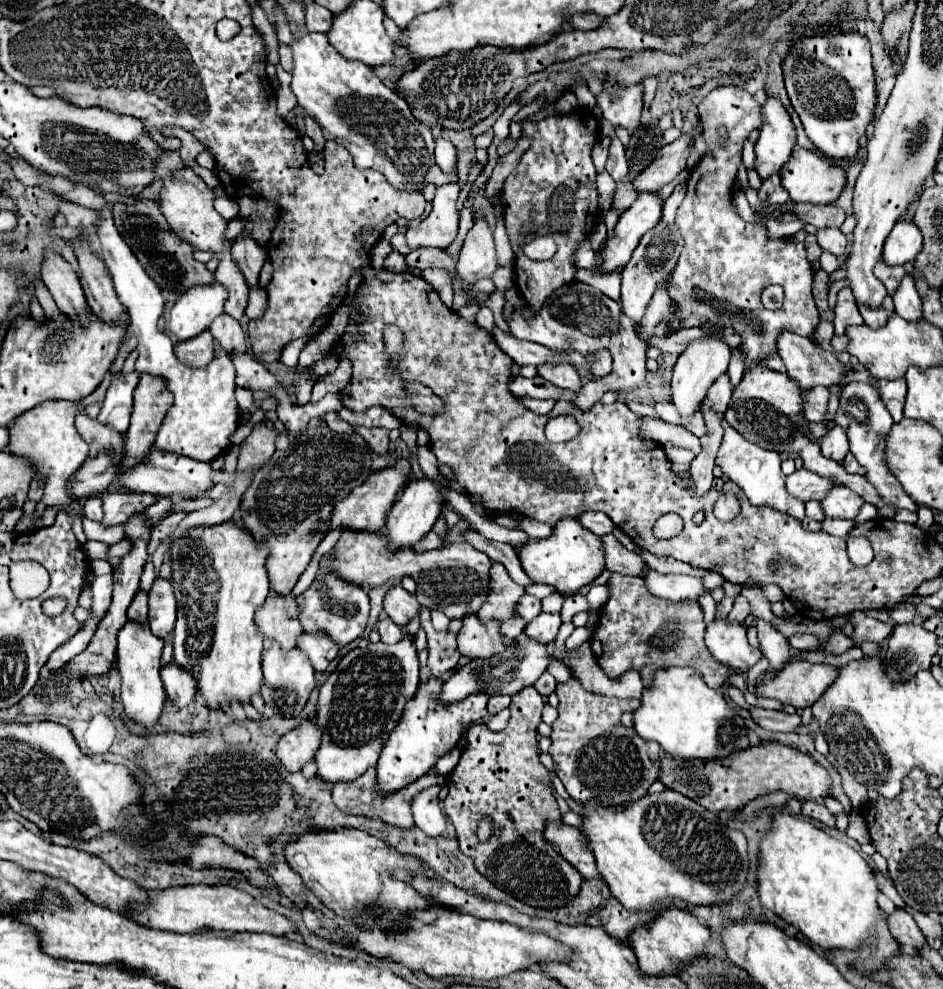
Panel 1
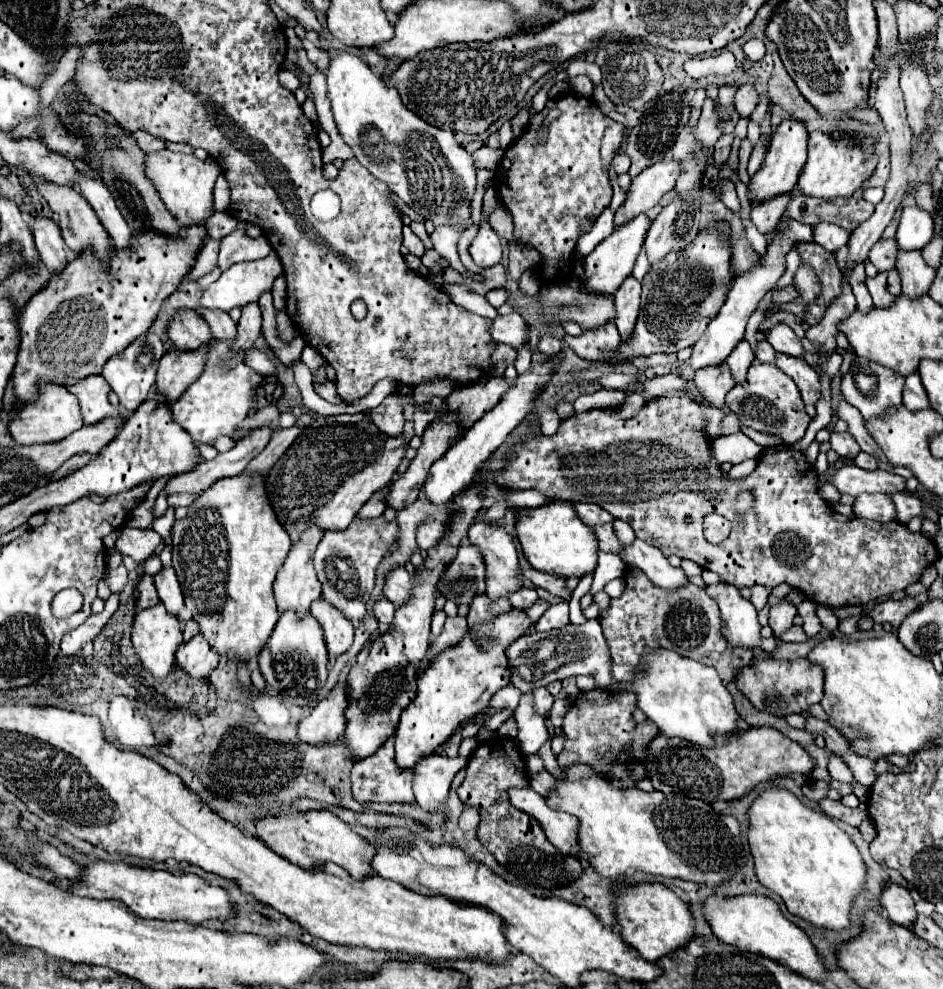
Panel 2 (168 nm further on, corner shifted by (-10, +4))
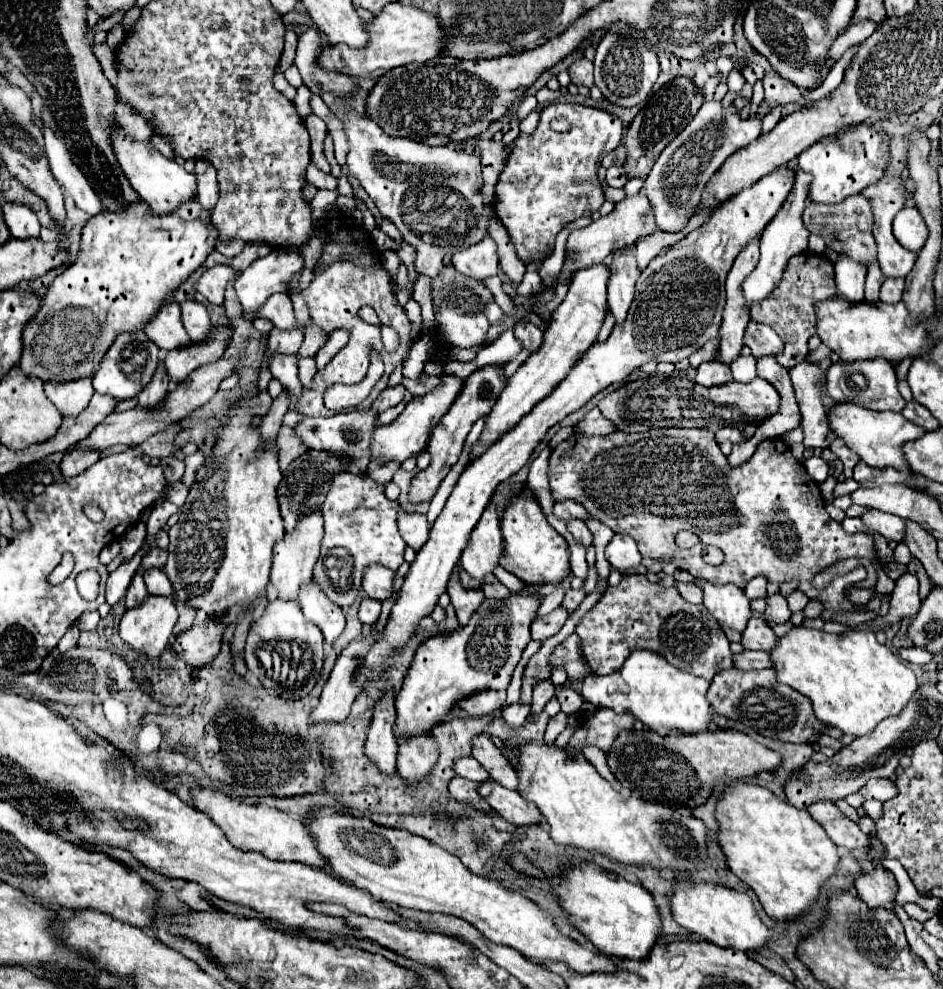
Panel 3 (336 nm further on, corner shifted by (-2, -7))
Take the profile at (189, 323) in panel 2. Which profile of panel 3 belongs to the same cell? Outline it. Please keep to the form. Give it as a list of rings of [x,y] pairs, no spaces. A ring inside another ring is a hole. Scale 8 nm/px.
[[[169,299],[163,305],[163,309],[159,309],[159,315],[155,315],[155,319],[151,319],[151,323],[143,327],[143,331],[159,349],[165,349],[165,351],[185,347],[191,343],[181,323],[181,309],[173,299]]]

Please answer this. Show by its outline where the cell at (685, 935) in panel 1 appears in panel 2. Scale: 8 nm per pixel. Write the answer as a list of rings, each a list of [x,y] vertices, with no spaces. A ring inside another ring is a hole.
[[[639,884],[619,894],[615,900],[615,914],[623,928],[623,940],[649,962],[657,962],[695,938],[695,918],[689,906],[663,884]]]

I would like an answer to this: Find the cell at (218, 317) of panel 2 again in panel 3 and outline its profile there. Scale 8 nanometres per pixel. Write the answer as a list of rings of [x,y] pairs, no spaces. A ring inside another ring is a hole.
[[[183,301],[181,303],[181,321],[193,343],[203,341],[211,333],[211,327],[213,327],[205,305],[199,301]]]

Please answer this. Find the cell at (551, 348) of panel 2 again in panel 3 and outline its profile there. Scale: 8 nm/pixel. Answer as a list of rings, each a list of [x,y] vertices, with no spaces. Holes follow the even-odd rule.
[[[523,319],[523,321],[519,321],[517,325],[515,325],[515,337],[519,339],[519,343],[529,351],[529,353],[535,353],[539,347],[541,347],[541,343],[543,343],[543,331],[535,325],[535,323],[531,323],[531,321],[527,321],[527,319]]]

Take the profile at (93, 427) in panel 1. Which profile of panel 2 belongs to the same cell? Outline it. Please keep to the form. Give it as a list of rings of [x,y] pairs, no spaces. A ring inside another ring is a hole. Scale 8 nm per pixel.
[[[87,376],[81,382],[77,382],[75,386],[69,386],[69,392],[79,398],[85,424],[95,424],[105,418],[121,418],[121,420],[127,418],[115,406],[109,404],[109,400],[107,400],[109,390],[111,388],[103,380],[103,376]]]

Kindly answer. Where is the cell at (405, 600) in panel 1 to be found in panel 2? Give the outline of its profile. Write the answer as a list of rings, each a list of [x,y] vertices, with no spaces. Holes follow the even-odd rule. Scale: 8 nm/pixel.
[[[403,566],[393,568],[385,582],[385,598],[391,600],[395,606],[403,606],[411,598],[411,588],[413,584],[409,572]]]

